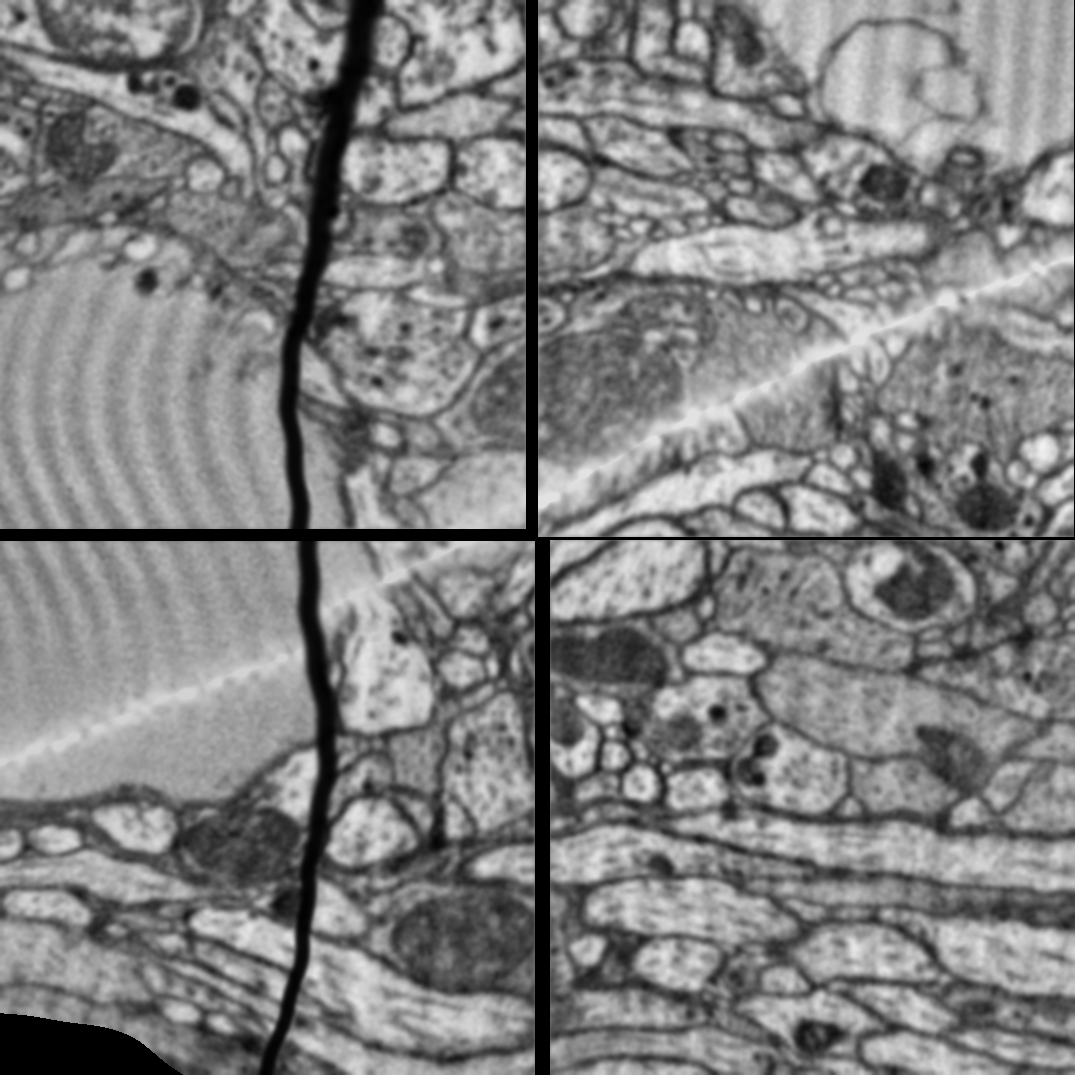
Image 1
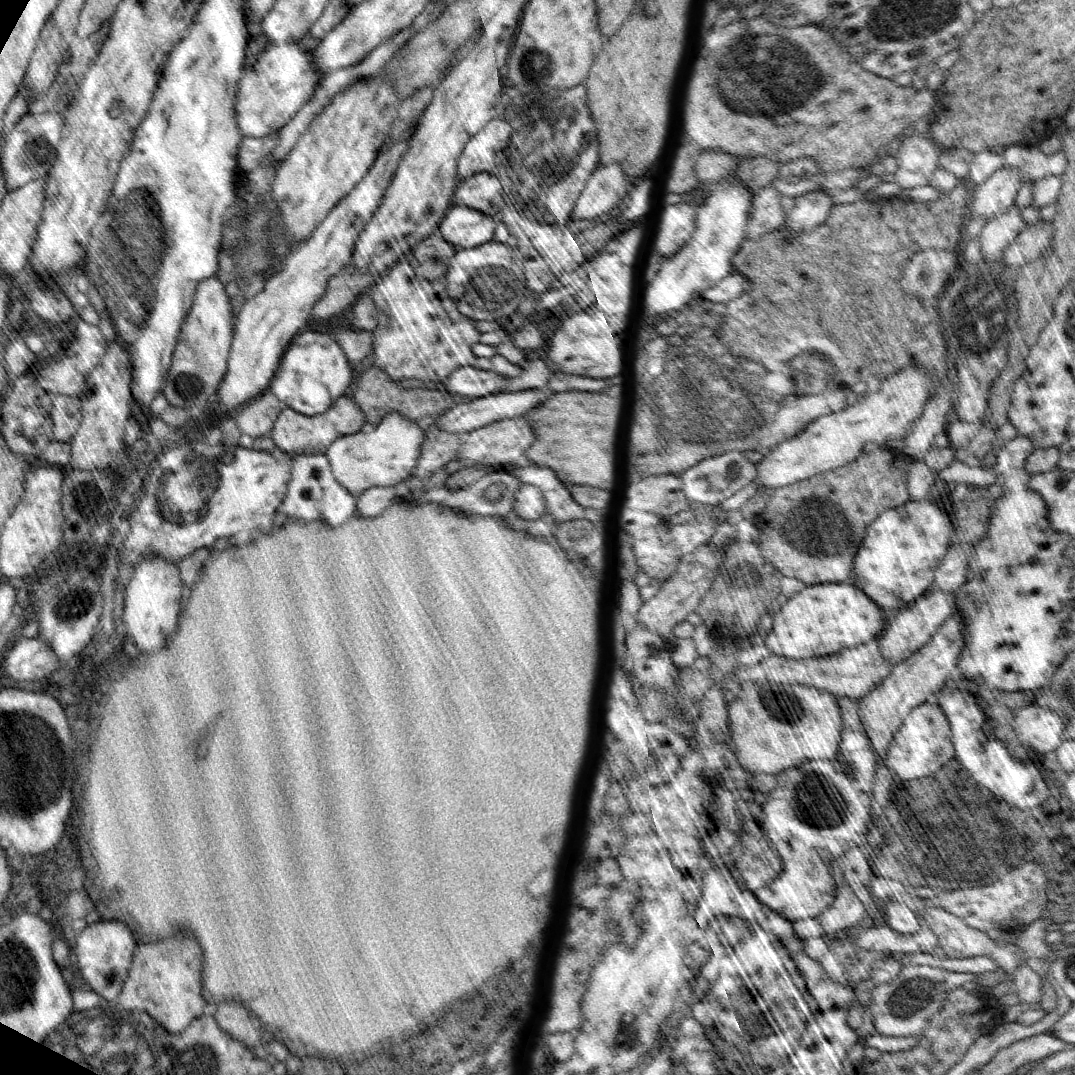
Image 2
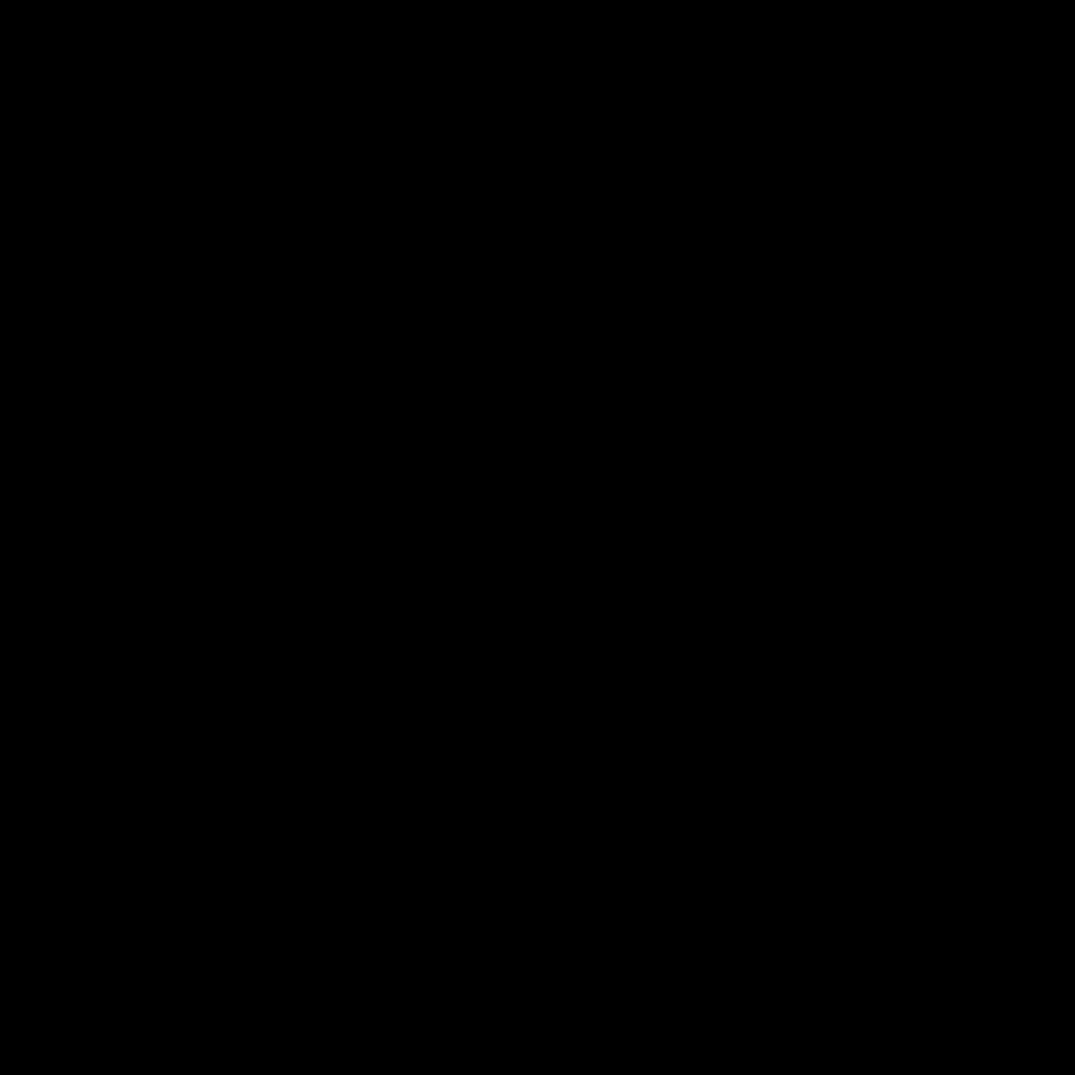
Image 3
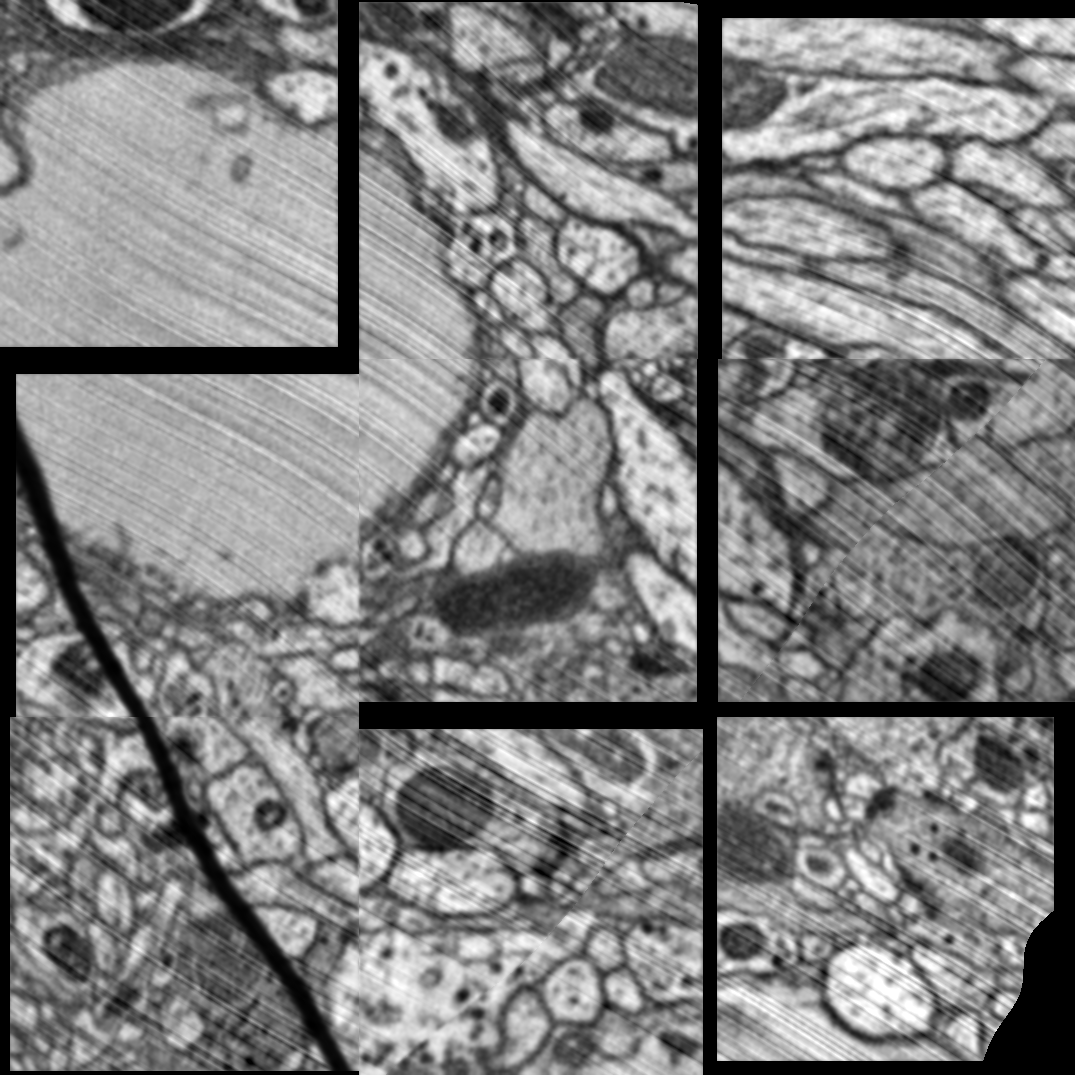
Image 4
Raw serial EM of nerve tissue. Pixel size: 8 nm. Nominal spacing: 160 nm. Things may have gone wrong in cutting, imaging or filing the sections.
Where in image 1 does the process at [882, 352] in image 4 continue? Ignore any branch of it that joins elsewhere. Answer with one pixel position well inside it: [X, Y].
[703, 785]

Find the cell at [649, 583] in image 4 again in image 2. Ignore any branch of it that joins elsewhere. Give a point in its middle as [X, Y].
[682, 277]

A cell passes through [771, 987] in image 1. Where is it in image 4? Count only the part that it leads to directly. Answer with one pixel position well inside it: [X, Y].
[1033, 223]

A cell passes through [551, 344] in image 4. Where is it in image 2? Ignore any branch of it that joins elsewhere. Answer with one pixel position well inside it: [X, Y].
[481, 413]

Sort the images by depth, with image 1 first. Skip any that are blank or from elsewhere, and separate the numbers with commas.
1, 2, 4

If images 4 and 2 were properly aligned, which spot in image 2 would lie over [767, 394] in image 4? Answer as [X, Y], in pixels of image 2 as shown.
[513, 271]

